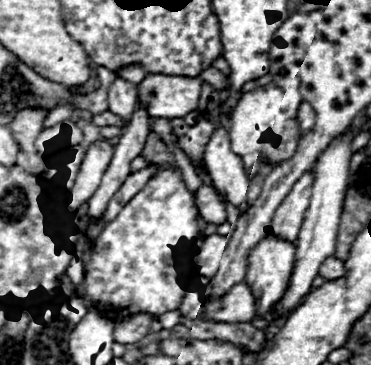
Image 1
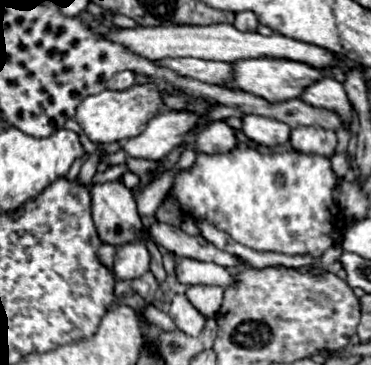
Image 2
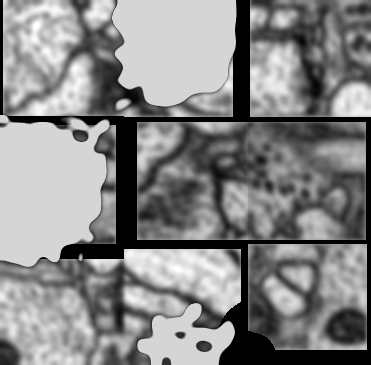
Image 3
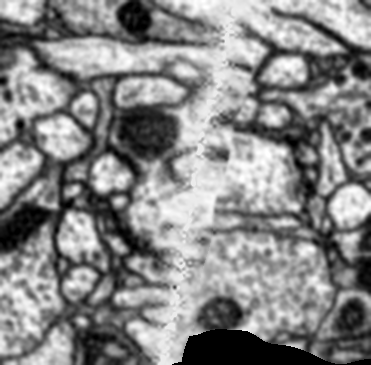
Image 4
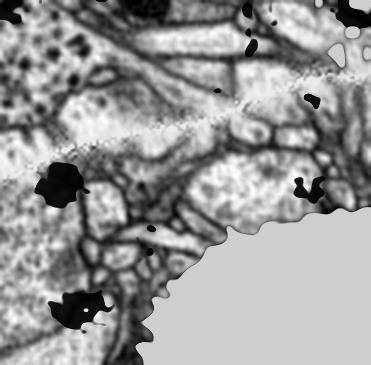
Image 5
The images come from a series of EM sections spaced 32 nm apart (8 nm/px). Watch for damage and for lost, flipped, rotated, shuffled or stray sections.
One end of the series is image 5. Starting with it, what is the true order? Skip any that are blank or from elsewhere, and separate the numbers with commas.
5, 1, 2, 3, 4

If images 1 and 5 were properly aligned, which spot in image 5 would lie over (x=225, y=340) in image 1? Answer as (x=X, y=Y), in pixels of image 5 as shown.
(x=356, y=101)

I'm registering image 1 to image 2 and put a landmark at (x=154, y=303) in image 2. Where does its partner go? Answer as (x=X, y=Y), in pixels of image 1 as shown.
(x=82, y=106)

